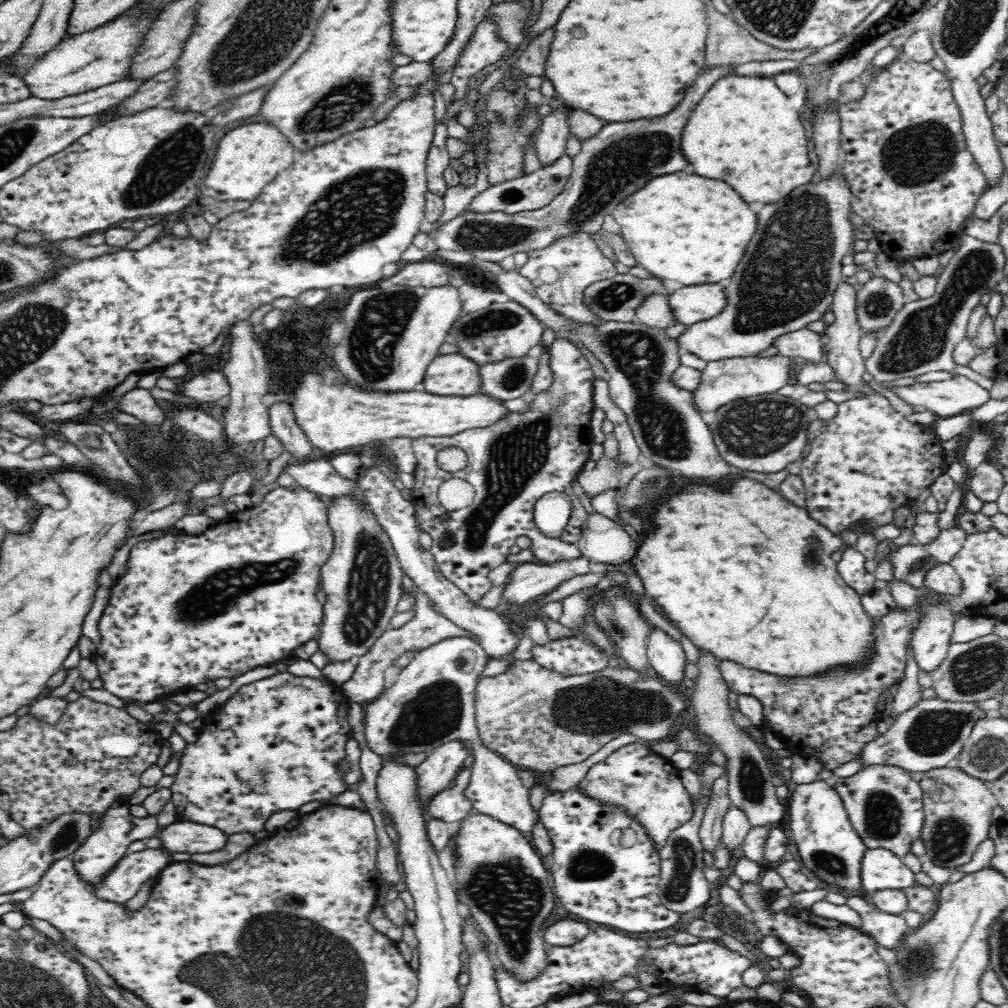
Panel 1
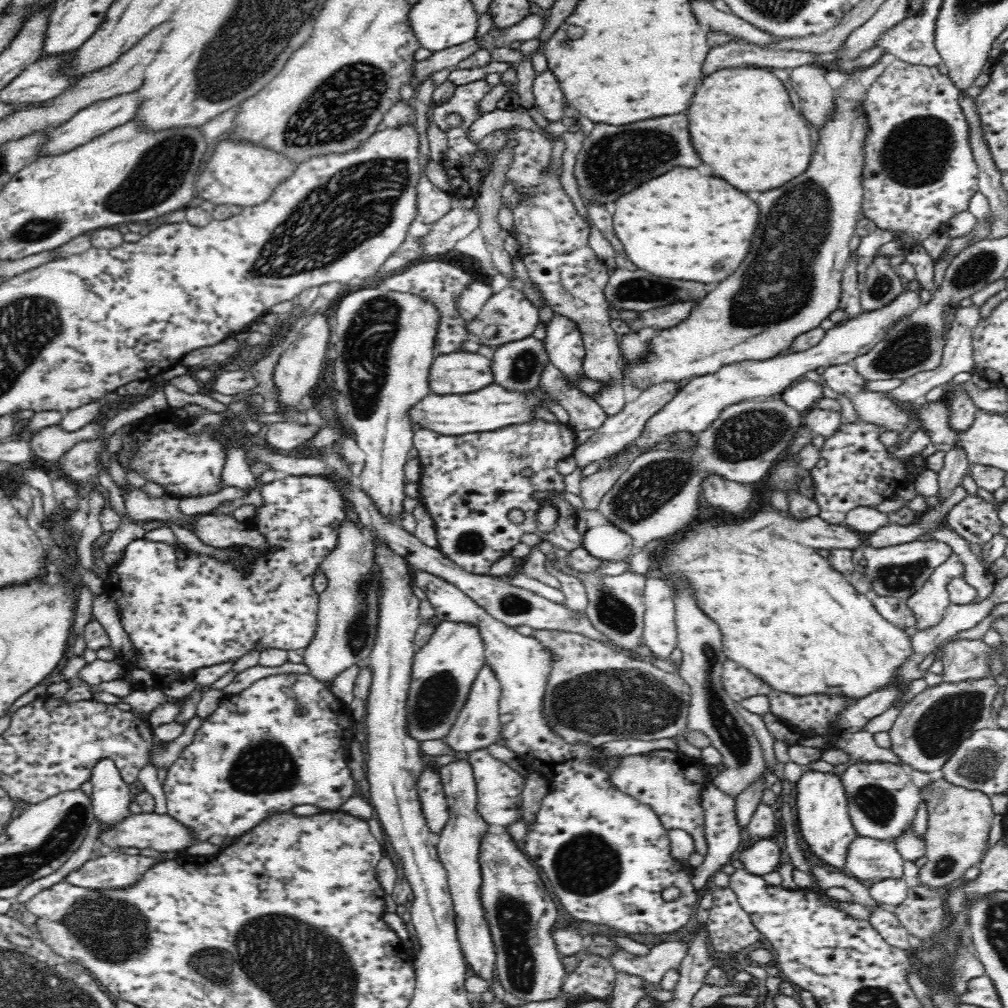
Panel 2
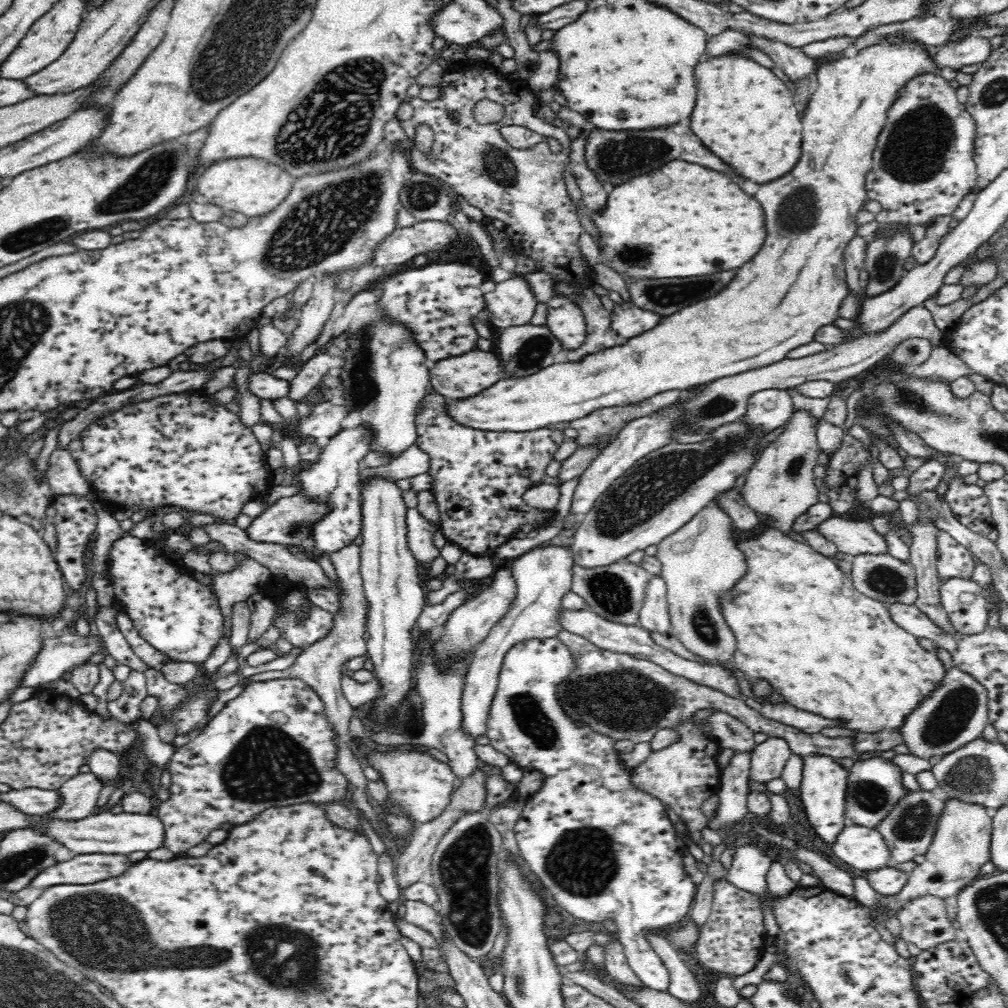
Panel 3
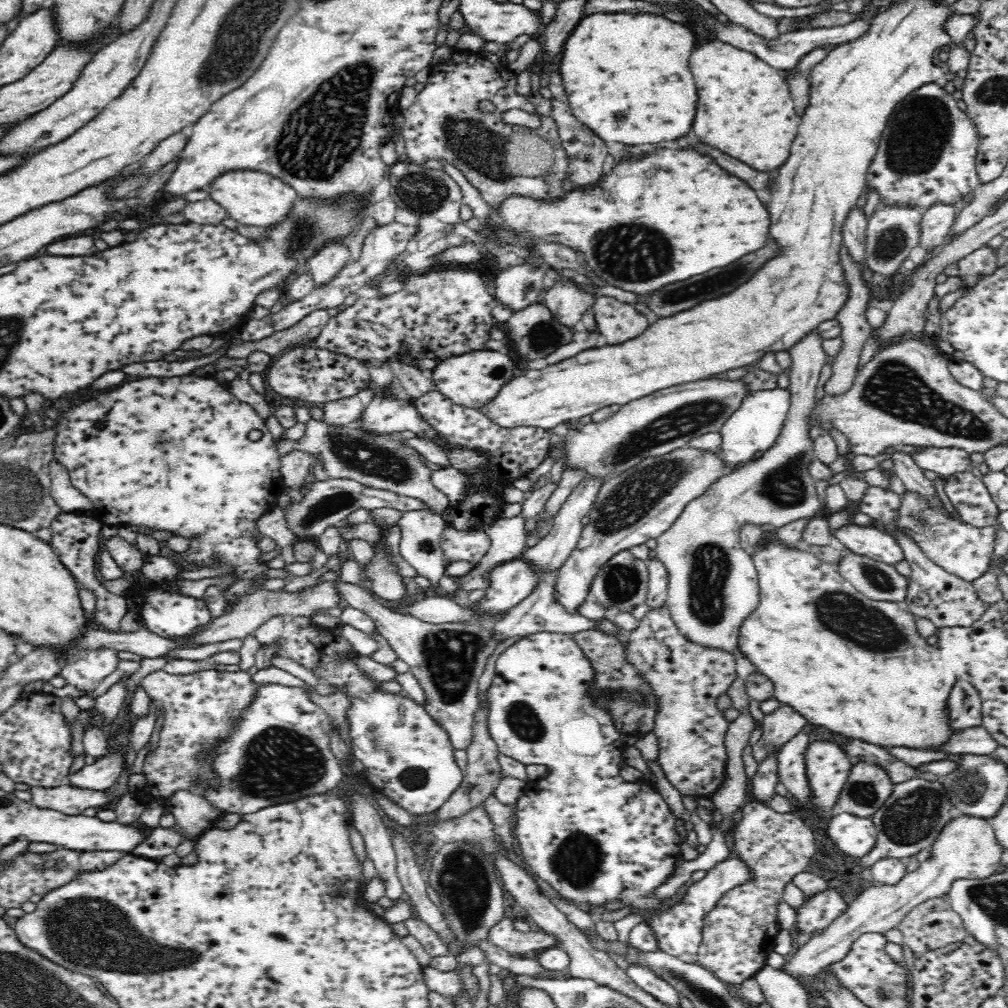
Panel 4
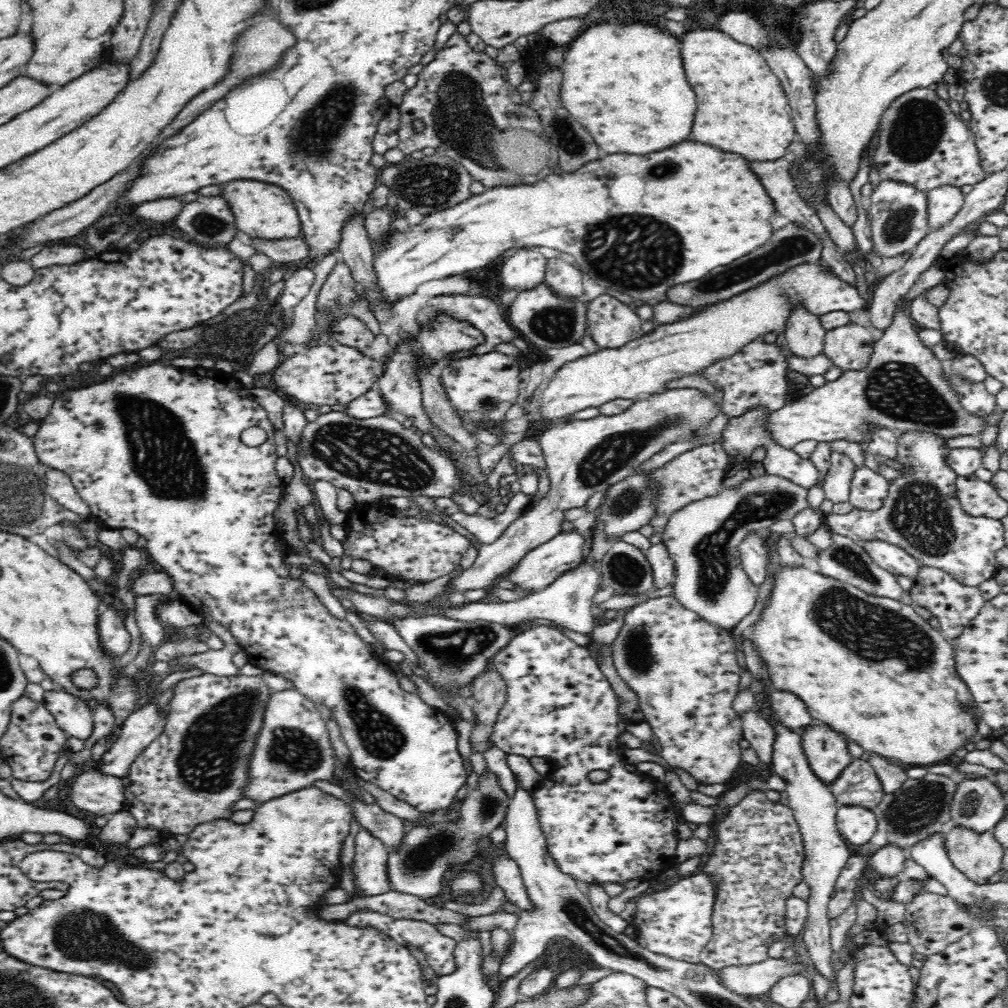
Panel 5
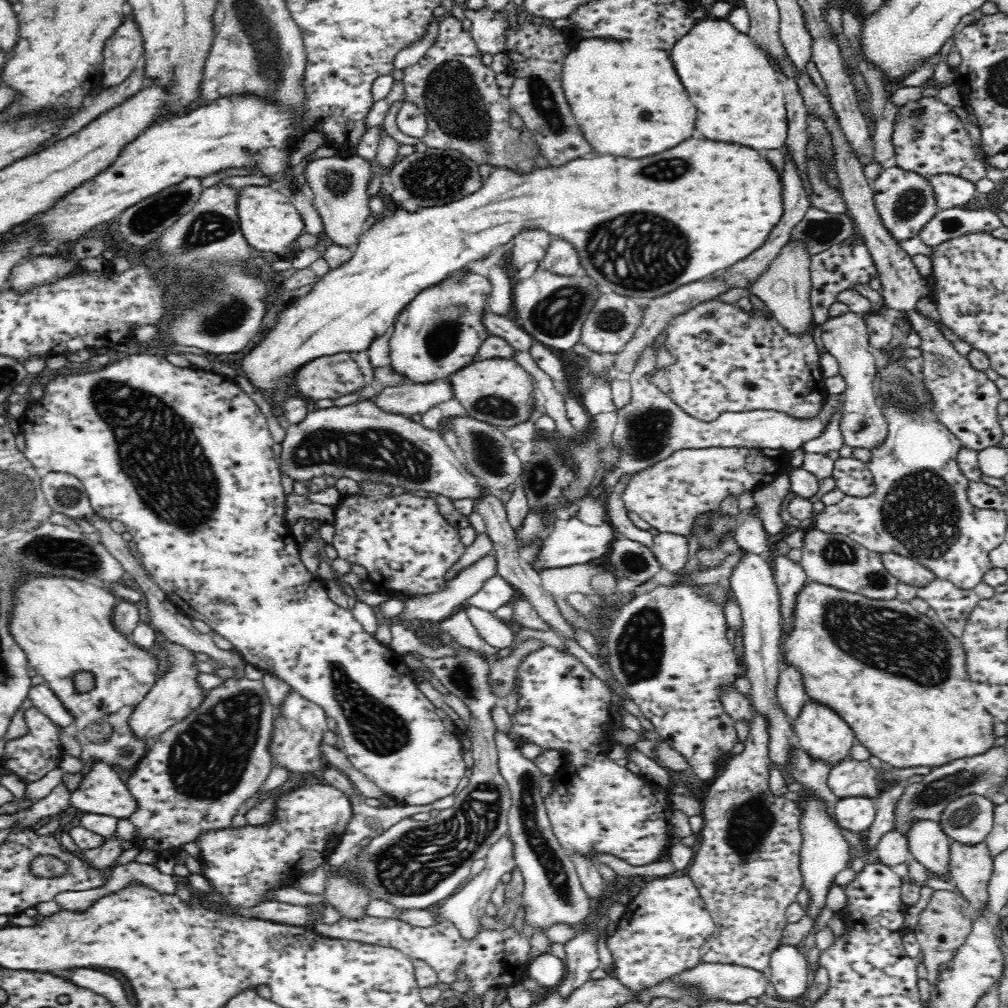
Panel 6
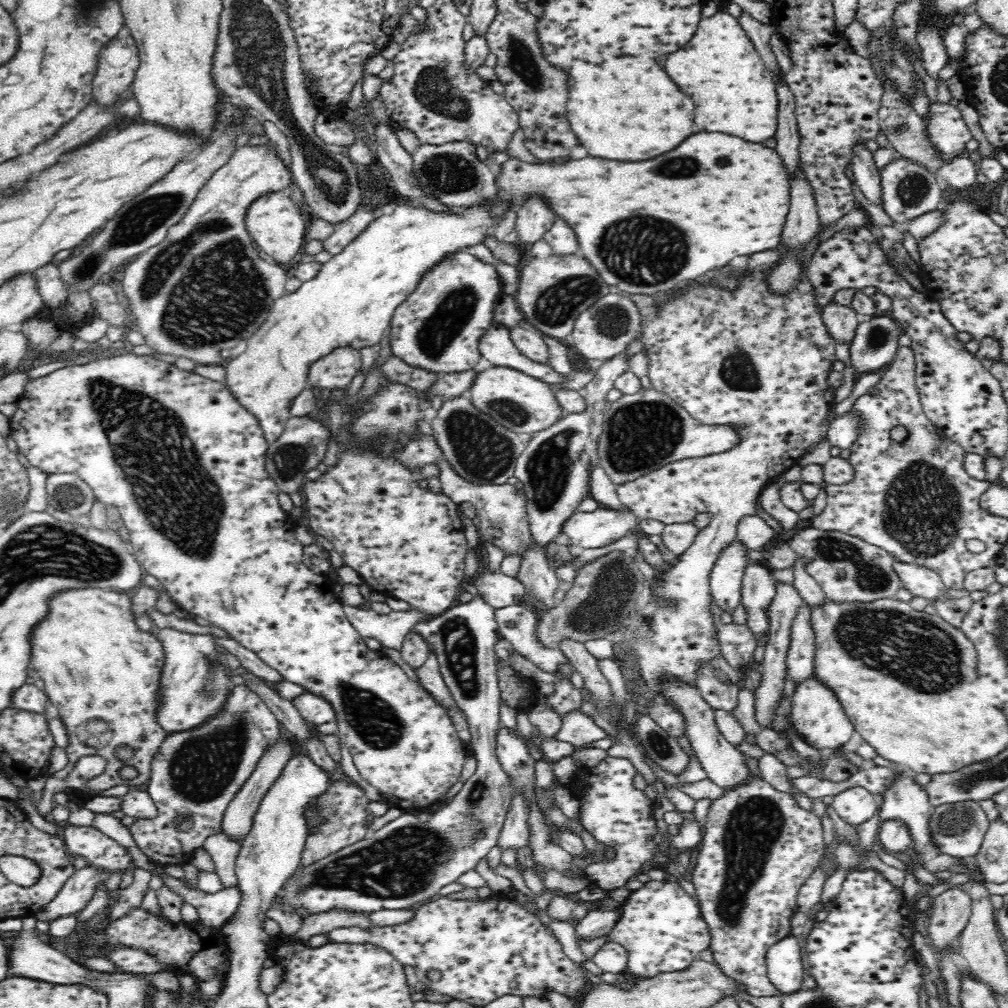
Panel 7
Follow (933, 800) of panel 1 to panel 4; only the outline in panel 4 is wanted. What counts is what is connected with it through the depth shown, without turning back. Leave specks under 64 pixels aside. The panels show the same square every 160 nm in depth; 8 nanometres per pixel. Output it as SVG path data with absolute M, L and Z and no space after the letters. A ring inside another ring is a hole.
M956 815L938 835L931 846L932 858L915 870L907 872L898 884L881 884L869 887L853 901L849 901L846 911L840 913L821 932L810 937L804 946L794 952L792 958L785 958L779 970L792 978L802 980L804 976L816 977L824 967L843 959L851 949L851 944L867 932L886 933L902 920L918 904L932 898L940 898L950 892L956 878L986 879L998 874L1002 868L1004 847L998 843L995 829L990 823L976 817Z

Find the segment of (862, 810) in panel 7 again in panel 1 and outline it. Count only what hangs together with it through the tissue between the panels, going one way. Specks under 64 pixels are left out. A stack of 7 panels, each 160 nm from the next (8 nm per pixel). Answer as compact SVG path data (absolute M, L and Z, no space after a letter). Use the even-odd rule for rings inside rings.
M867 849L861 864L863 889L868 891L868 898L880 890L903 891L917 884L915 874L888 849Z

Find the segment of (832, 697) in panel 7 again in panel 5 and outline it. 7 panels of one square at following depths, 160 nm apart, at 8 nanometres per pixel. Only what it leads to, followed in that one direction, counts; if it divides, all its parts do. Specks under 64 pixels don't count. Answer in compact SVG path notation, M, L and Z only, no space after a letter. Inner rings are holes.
M813 721L804 726L801 742L803 752L813 772L829 785L840 776L844 767L853 762L848 753L846 735L824 721Z

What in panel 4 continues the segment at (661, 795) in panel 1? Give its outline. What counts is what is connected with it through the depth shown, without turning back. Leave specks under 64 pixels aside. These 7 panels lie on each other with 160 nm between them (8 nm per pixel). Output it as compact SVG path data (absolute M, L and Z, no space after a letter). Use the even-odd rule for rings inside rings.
M666 602L650 607L623 643L625 662L631 665L655 696L656 714L651 732L658 739L658 763L666 778L682 797L712 796L724 783L729 762L725 736L730 722L726 719L725 711L716 708L716 698L726 694L737 677L735 656L726 649L702 645L688 639L672 619Z

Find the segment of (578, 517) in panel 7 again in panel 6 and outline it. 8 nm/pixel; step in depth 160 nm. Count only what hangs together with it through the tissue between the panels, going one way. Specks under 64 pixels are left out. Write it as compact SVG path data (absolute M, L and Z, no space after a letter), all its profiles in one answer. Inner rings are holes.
M562 515L551 526L543 548L538 552L538 558L532 564L540 572L545 568L586 563L611 552L613 542L618 537L618 533L610 520L603 520L601 523L589 525L576 516Z

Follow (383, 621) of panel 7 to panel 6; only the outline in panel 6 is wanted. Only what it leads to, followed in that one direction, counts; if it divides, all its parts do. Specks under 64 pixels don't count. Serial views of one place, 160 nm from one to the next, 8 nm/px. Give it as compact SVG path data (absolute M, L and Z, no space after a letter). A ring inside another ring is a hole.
M488 554L484 558L477 560L474 564L460 570L452 580L449 580L446 584L446 590L442 592L434 592L434 594L428 594L426 596L414 596L406 599L403 602L402 610L398 613L398 616L392 620L392 622L398 622L401 624L408 624L408 622L429 622L429 624L441 622L452 616L458 607L462 606L468 598L474 596L482 586L482 583L494 573L496 570L495 556Z

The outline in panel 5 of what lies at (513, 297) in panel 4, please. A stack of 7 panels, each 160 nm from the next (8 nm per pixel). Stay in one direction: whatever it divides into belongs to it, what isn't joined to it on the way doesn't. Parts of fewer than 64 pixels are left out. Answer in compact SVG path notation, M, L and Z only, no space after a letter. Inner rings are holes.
M528 245L517 248L513 256L504 262L501 271L502 285L507 290L530 290L545 281L548 259L537 246Z

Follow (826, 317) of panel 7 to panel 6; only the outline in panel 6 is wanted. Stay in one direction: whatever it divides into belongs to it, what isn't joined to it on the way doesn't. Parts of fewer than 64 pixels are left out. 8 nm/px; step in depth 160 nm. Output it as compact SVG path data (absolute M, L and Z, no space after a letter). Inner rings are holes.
M850 311L840 316L828 317L826 322L820 324L820 330L824 347L839 362L839 374L846 381L846 389L843 393L843 414L838 422L842 440L846 446L869 449L883 441L887 433L887 422L878 404L875 383L878 369L869 352L870 345L868 345L868 330L865 321Z

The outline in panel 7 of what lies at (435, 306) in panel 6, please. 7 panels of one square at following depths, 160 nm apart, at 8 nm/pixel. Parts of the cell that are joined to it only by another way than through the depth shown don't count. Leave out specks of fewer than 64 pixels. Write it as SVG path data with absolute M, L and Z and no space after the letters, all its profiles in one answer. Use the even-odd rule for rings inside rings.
M458 249L444 255L434 268L422 274L416 290L393 312L389 330L392 354L408 364L430 369L439 374L474 369L482 358L479 349L480 340L494 326L494 310L505 298L502 285L495 264L482 262L480 258L468 253L468 250Z

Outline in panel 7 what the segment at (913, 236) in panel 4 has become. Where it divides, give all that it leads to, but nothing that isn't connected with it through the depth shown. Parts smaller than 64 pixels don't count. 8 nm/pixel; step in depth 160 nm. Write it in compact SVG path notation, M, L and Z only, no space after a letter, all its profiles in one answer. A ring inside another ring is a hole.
M908 157L891 160L890 165L880 170L882 183L882 206L886 214L895 223L904 223L911 218L940 208L942 204L942 192L944 186L938 176L926 165L914 161L910 162Z

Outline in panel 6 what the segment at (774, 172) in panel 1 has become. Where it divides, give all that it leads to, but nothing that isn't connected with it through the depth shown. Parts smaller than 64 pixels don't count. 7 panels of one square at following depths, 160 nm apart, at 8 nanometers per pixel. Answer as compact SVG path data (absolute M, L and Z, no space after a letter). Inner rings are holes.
M727 18L699 20L680 44L670 50L670 60L690 100L698 108L696 128L710 140L736 140L756 150L780 148L787 139L784 91L762 48Z

